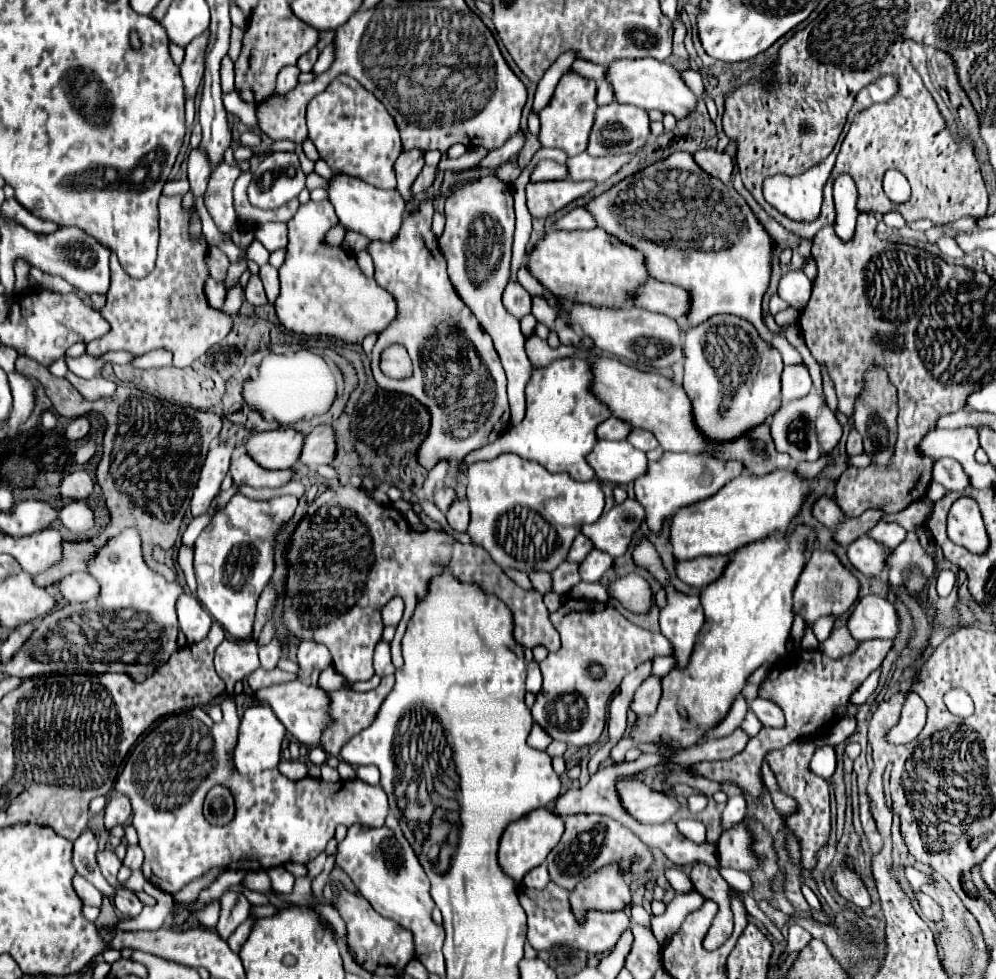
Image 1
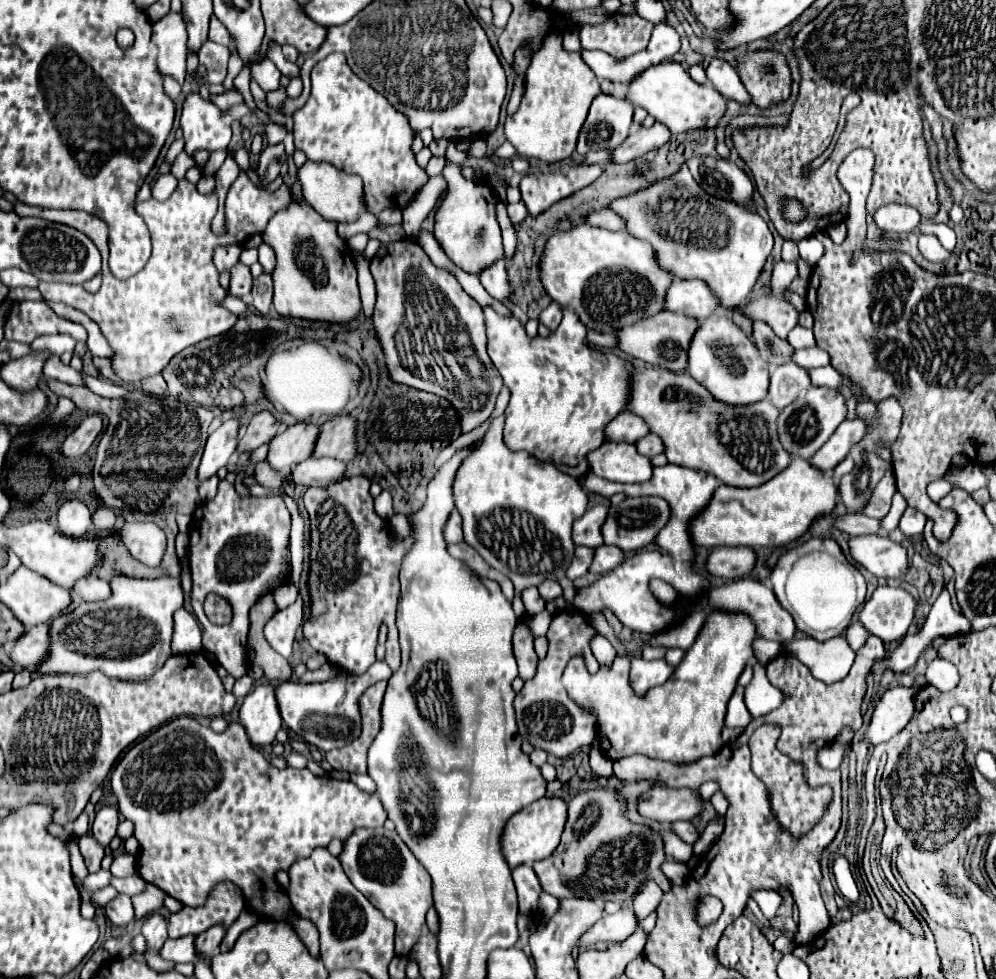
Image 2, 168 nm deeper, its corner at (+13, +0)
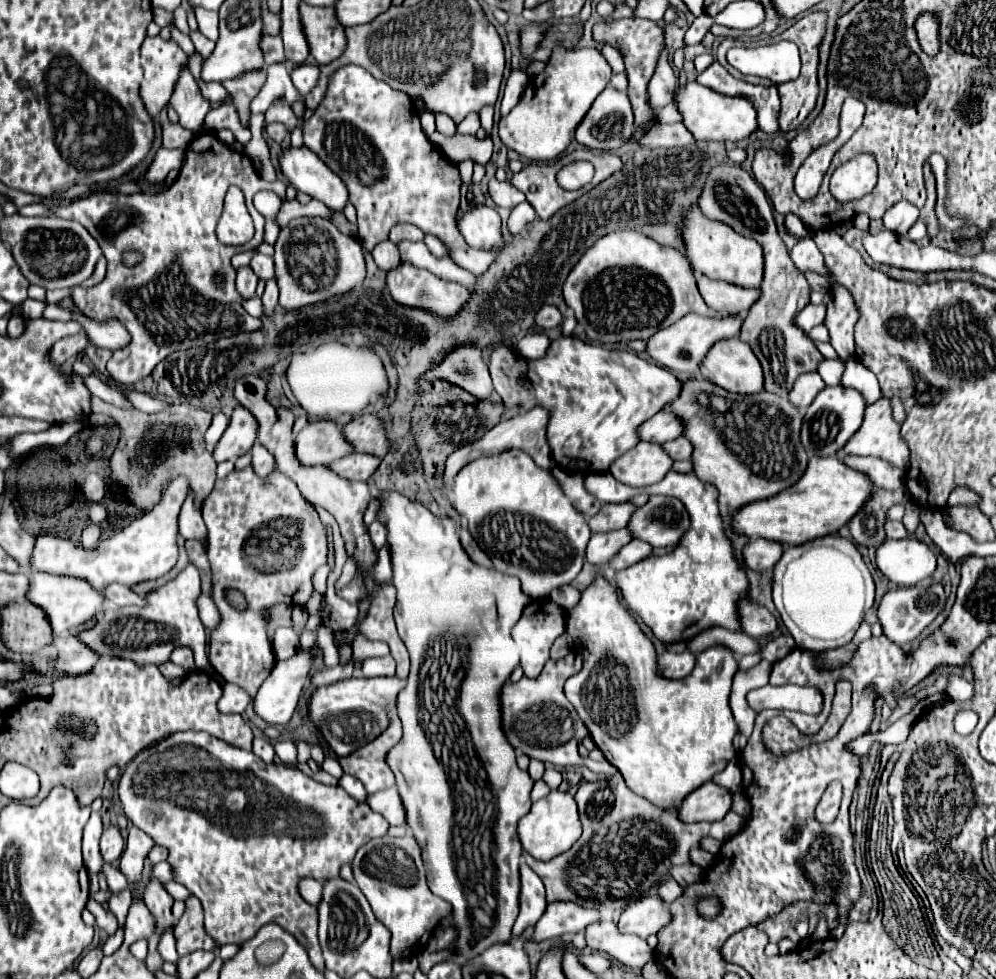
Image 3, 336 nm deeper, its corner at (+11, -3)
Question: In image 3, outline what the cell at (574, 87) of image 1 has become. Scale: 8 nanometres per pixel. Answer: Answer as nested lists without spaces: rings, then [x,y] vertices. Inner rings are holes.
[[[558,46],[540,76],[534,76],[518,106],[504,118],[500,118],[500,138],[502,142],[526,156],[528,160],[556,160],[570,144],[576,126],[602,92],[610,84],[612,68],[596,48],[566,50]]]

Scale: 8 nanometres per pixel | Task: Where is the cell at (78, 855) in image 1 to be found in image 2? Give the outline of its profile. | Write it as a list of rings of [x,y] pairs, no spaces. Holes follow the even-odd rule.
[[[82,813],[82,815],[72,823],[72,835],[74,835],[76,839],[80,839],[86,831],[88,831],[88,815]]]

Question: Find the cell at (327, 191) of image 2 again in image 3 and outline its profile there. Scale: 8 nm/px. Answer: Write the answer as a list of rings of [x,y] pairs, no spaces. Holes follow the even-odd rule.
[[[286,148],[278,156],[278,166],[286,180],[300,192],[324,202],[332,210],[342,210],[348,202],[344,182],[310,148]]]

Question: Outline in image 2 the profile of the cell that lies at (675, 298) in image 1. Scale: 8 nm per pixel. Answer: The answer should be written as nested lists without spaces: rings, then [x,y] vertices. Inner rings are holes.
[[[674,279],[672,285],[668,287],[664,309],[672,313],[684,313],[686,317],[706,319],[718,309],[718,299],[704,285],[704,281]]]

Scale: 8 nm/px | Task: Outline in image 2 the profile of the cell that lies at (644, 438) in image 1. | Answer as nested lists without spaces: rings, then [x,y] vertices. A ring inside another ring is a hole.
[[[650,433],[648,437],[642,437],[642,439],[636,441],[634,445],[636,445],[636,449],[640,449],[640,453],[644,453],[646,457],[652,457],[652,455],[658,455],[658,453],[664,451],[664,445],[662,445],[660,437],[656,437],[656,435],[652,435],[652,433]]]

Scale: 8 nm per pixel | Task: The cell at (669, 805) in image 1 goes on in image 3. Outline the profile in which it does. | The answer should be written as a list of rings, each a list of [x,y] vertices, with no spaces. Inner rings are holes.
[[[706,782],[694,790],[678,808],[682,822],[716,822],[732,808],[732,792],[716,782]]]

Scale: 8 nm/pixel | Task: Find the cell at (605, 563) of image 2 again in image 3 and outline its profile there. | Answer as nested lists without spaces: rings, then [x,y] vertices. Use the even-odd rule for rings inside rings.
[[[632,540],[630,544],[626,544],[626,546],[608,562],[608,566],[618,572],[618,570],[624,570],[624,568],[628,568],[628,566],[632,566],[632,564],[638,564],[638,562],[646,560],[652,552],[654,552],[654,548],[652,548],[650,544],[646,544],[646,542],[642,542],[642,540]]]

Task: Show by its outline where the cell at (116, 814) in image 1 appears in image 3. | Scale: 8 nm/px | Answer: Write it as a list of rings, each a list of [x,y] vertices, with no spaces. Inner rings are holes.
[[[110,826],[108,830],[104,830],[104,834],[100,838],[100,852],[108,864],[120,860],[122,852],[124,852],[124,838],[116,826]]]

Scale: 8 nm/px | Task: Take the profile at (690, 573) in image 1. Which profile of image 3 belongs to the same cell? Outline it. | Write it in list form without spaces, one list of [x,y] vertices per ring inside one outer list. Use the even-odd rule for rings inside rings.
[[[754,538],[744,548],[744,560],[750,570],[772,570],[782,558],[784,546],[778,546],[774,540]]]

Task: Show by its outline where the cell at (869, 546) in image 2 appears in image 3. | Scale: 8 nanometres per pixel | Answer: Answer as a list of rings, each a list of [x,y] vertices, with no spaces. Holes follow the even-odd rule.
[[[914,536],[886,540],[876,550],[876,564],[898,586],[914,586],[936,570],[936,554]]]

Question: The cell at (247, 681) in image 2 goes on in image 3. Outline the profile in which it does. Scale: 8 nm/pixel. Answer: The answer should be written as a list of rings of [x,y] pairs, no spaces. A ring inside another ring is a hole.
[[[220,680],[222,686],[222,698],[218,700],[218,712],[222,714],[244,714],[246,706],[250,704],[250,696],[244,692],[244,688],[238,688],[236,684]]]

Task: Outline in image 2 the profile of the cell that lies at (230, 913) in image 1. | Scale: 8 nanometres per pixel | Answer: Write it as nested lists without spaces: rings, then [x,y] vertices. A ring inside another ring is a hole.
[[[214,925],[212,929],[206,929],[204,933],[200,933],[200,935],[196,937],[196,949],[198,949],[202,955],[212,957],[212,955],[216,953],[216,949],[218,949],[224,933],[226,933],[226,929],[224,929],[222,925]]]

